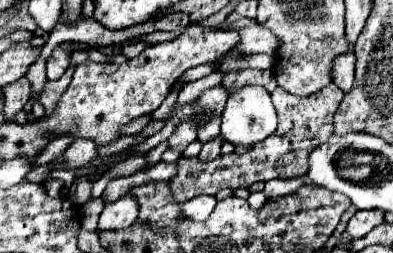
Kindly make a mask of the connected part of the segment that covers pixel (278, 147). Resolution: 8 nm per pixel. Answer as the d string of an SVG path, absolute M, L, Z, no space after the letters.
M329 84L321 92L311 96L293 96L283 88L275 88L271 94L277 116L279 128L273 136L265 138L261 144L253 146L245 154L223 154L211 162L201 162L199 158L179 158L177 160L177 174L171 178L171 192L177 202L187 202L201 194L217 194L221 188L249 188L251 184L273 178L299 178L305 176L309 170L307 158L319 144L325 144L333 134L333 116L343 100L343 92Z

